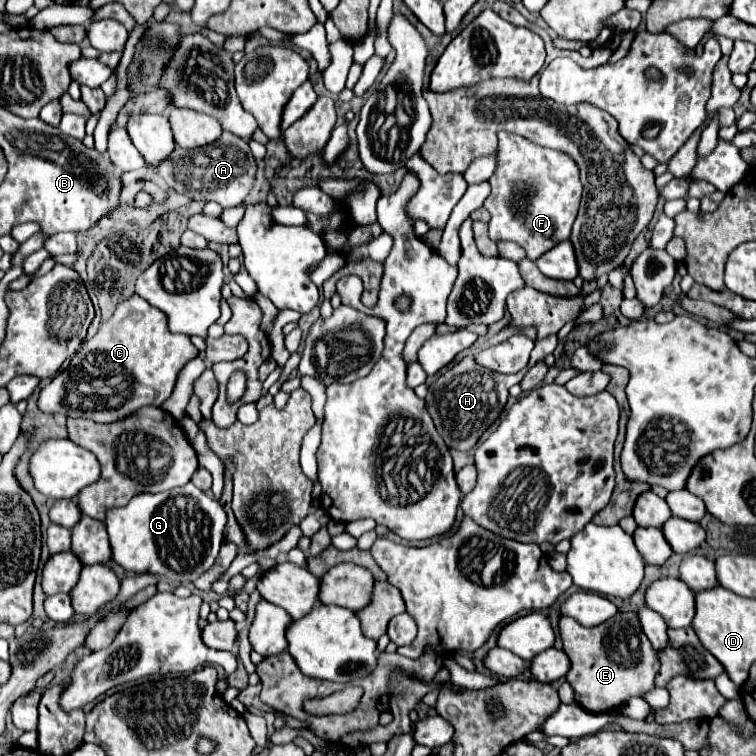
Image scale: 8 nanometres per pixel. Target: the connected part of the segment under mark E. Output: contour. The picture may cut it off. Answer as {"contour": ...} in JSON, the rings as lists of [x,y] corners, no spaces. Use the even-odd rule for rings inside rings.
{"contour":[[[618,612],[608,622],[586,628],[574,618],[560,616],[558,632],[562,648],[570,658],[566,682],[572,686],[576,702],[590,712],[610,712],[620,708],[628,698],[642,696],[654,688],[658,672],[658,652],[640,628],[634,612]]]}

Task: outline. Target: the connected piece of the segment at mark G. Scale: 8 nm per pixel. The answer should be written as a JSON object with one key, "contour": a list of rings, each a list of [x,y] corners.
{"contour":[[[188,482],[168,492],[138,494],[126,506],[108,510],[104,524],[116,564],[136,574],[150,572],[174,582],[190,582],[214,564],[224,540],[226,512],[218,500]]]}

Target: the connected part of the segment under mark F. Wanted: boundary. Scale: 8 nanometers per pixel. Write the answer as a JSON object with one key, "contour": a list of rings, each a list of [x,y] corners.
{"contour":[[[498,132],[498,140],[498,168],[490,178],[492,194],[484,202],[492,216],[488,234],[492,240],[518,242],[536,260],[570,236],[582,196],[580,172],[568,154],[536,146],[518,134]]]}

